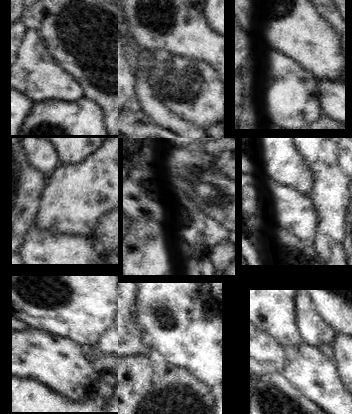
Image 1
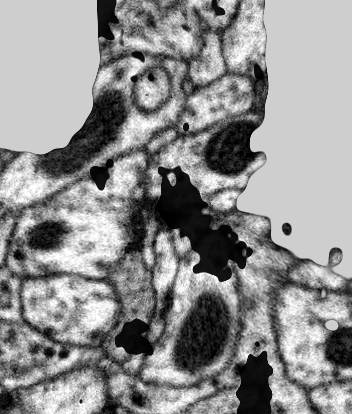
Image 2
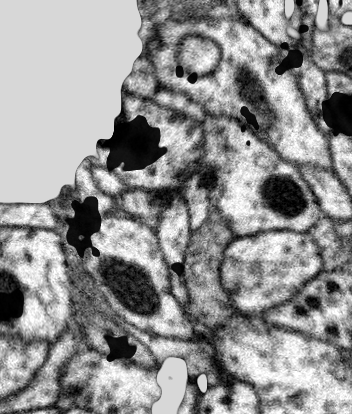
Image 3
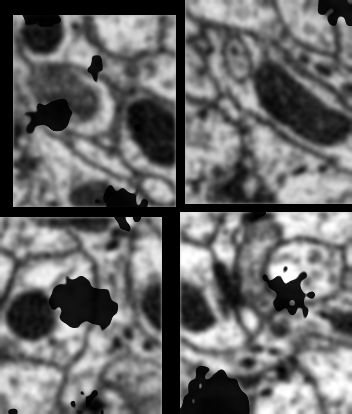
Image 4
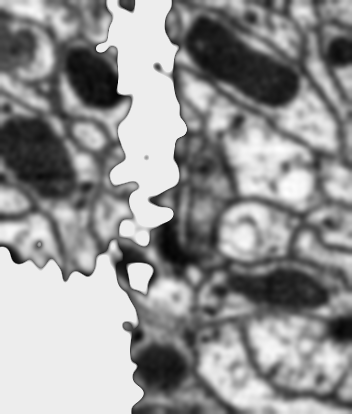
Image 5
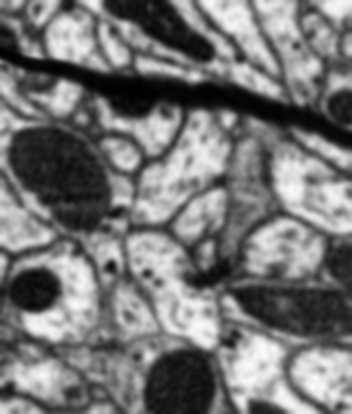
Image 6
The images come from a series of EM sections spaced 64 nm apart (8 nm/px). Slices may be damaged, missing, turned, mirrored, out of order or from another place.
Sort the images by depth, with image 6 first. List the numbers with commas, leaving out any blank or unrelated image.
6, 1, 5, 4, 2, 3

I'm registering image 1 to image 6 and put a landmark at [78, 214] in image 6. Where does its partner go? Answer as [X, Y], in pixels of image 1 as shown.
[110, 83]

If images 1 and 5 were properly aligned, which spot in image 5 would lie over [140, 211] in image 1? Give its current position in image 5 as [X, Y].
[217, 305]

